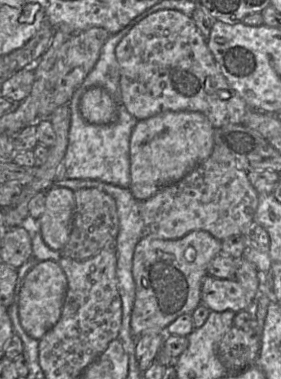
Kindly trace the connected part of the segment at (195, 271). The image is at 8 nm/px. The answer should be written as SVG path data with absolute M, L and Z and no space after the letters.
M195 230L176 240L163 240L144 236L137 243L133 255L133 278L136 285L135 302L131 314L131 332L137 339L146 333L165 333L167 326L177 317L192 313L201 303L202 281L209 262L221 254L221 240L209 232Z

